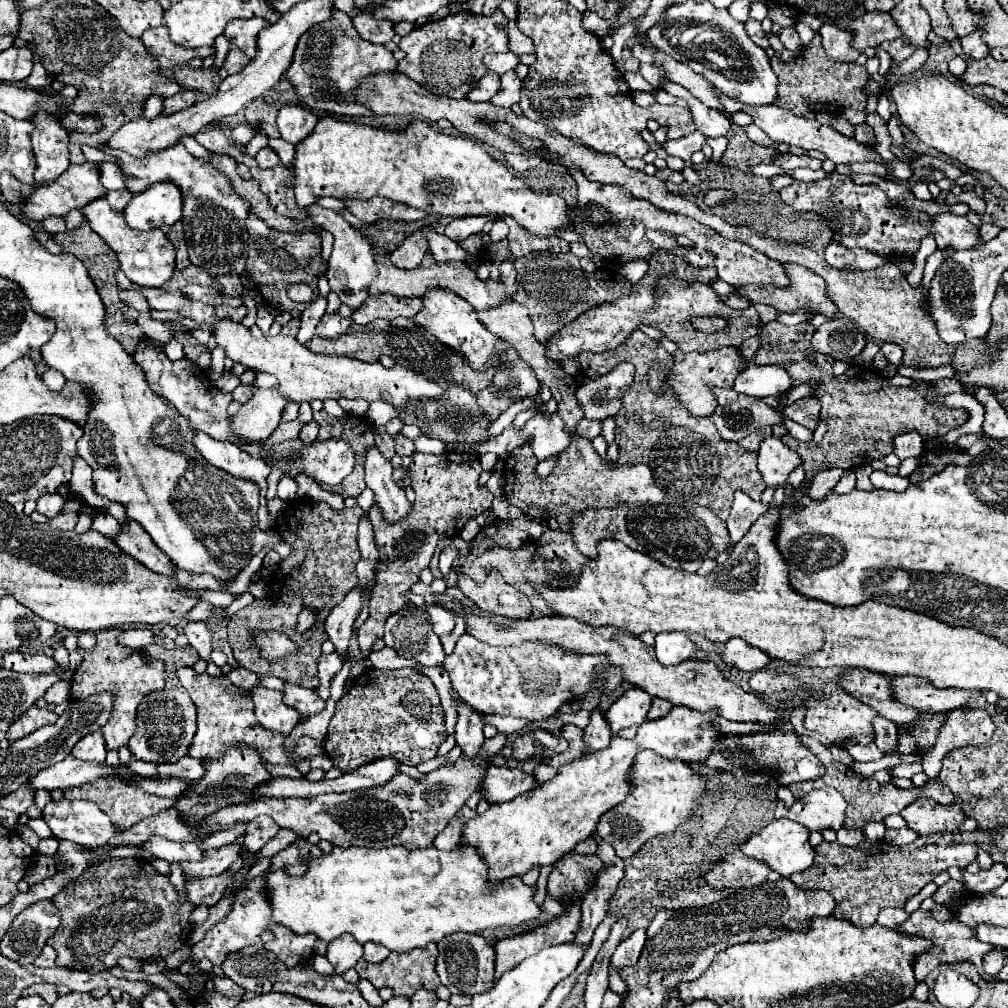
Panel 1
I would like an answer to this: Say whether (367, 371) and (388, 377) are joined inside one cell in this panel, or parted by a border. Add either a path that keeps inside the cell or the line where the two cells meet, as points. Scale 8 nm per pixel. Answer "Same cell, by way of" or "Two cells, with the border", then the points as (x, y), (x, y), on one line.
Same cell, by way of (378, 373)

